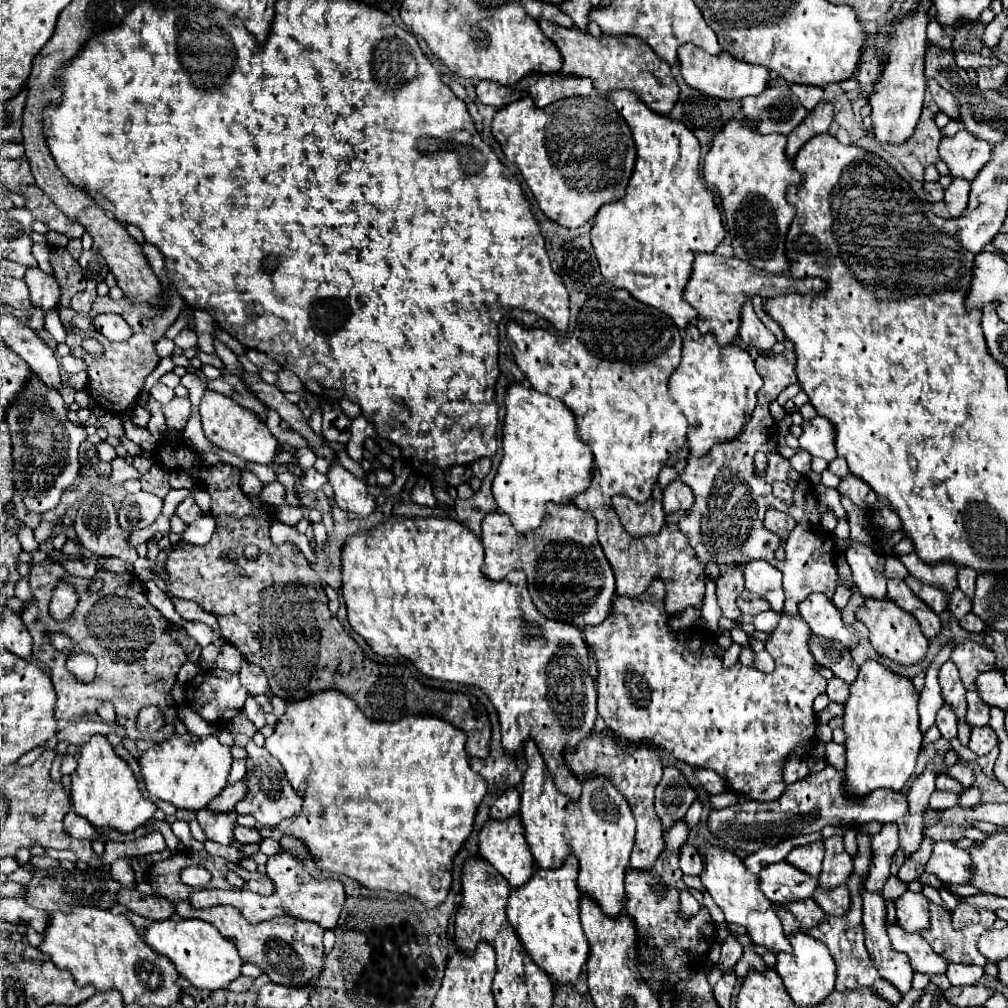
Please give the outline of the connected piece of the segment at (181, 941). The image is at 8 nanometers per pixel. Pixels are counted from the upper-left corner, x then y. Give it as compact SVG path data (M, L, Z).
M174 916L164 922L152 922L146 928L144 940L158 954L166 956L176 966L180 976L186 978L194 988L200 990L228 988L228 984L240 976L242 958L238 956L234 944L230 944L230 940L226 940L212 924L204 920L182 920Z

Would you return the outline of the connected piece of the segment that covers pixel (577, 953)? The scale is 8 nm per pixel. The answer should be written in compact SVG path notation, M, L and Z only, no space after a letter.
M570 854L562 868L536 868L534 876L510 892L508 898L508 920L514 926L524 948L538 966L552 976L554 982L572 982L580 974L582 966L588 960L588 940L580 926L578 900L580 890L576 884L578 878L578 860Z

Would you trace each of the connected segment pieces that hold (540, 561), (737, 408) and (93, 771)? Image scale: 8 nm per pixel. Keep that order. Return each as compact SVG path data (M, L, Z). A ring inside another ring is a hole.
M546 504L546 516L542 520L542 526L532 530L530 534L518 534L514 526L510 524L508 516L502 512L488 512L482 518L482 544L484 544L484 568L482 572L490 578L502 578L512 570L524 570L528 576L528 588L534 604L538 610L546 612L548 618L570 622L578 628L584 628L586 624L600 624L610 614L612 598L616 592L614 584L614 572L602 552L602 546L598 544L596 536L596 520L590 512L578 508L576 504Z
M688 326L682 338L682 362L670 376L670 394L688 418L690 454L704 456L714 444L734 440L748 424L760 388L762 378L748 350L734 344L718 346L712 332L700 334Z
M94 734L86 744L80 746L78 766L70 774L70 778L72 806L80 816L88 818L92 826L110 826L126 834L148 822L156 810L154 802L146 800L138 790L138 782L132 774L130 764L114 752L114 746L102 734Z

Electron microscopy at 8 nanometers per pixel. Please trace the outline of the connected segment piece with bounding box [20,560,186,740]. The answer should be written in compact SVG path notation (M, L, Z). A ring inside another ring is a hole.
M50 560L44 562L30 562L30 588L34 598L24 602L22 620L32 634L32 656L40 662L44 662L50 668L52 684L58 694L56 700L56 718L70 720L88 712L94 712L100 700L110 700L116 706L116 722L126 728L126 736L132 740L142 738L142 732L136 728L138 712L148 706L156 706L166 722L160 730L160 738L168 738L174 732L174 718L176 718L176 702L170 696L170 690L176 682L176 674L186 662L186 652L178 642L172 640L168 632L168 620L148 602L146 590L142 586L142 580L134 572L114 574L110 570L98 570L96 578L104 580L102 598L104 600L92 600L84 590L90 584L90 580L84 578L70 578L70 584L76 588L78 594L78 606L74 614L58 622L50 616L50 600L54 592L54 584L60 580L60 566L50 564ZM46 632L64 632L74 640L74 652L88 652L98 660L96 678L88 684L76 680L72 672L66 670L64 654L54 650L50 642L44 638Z

